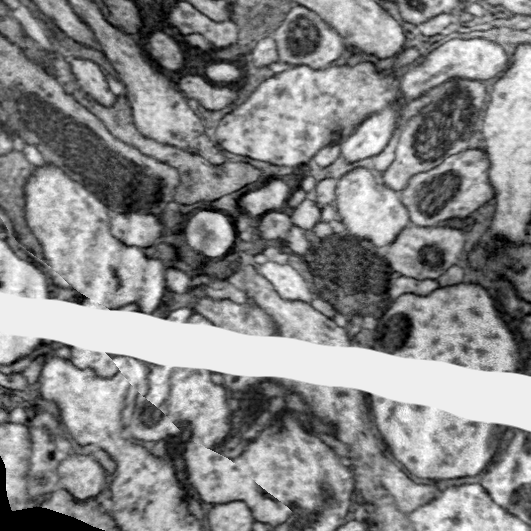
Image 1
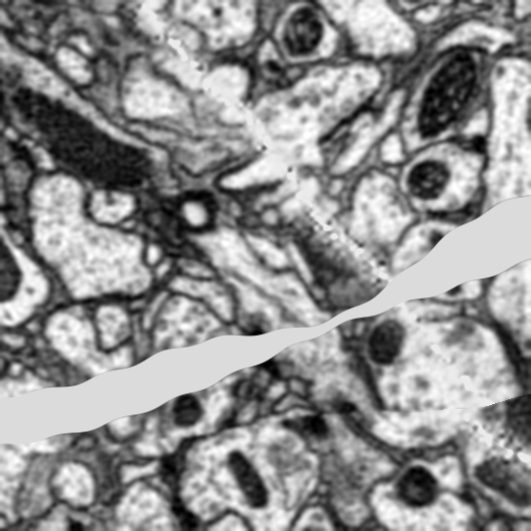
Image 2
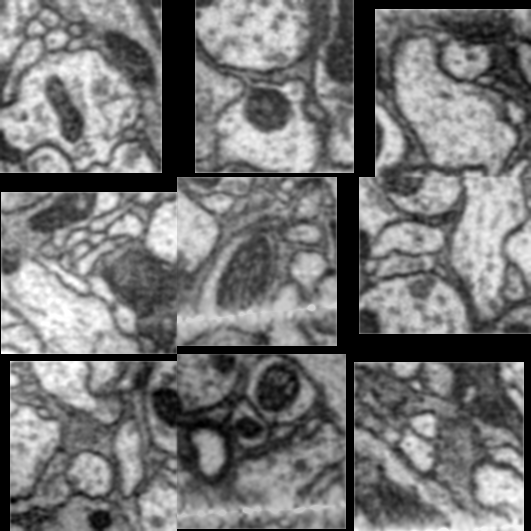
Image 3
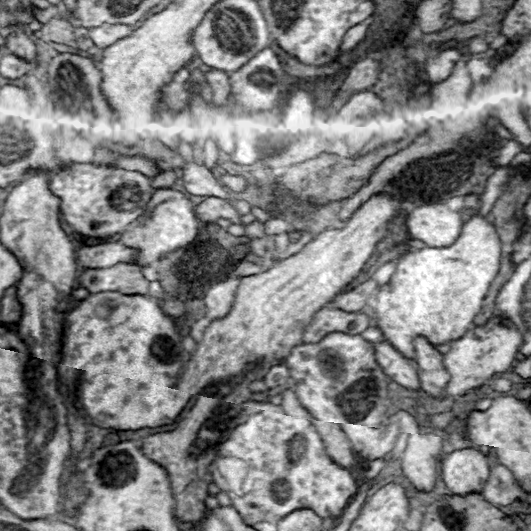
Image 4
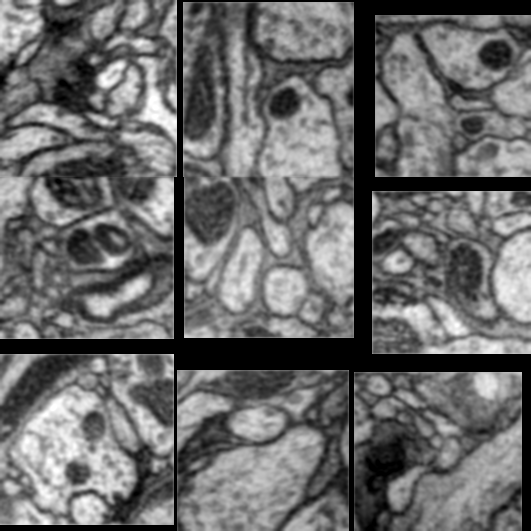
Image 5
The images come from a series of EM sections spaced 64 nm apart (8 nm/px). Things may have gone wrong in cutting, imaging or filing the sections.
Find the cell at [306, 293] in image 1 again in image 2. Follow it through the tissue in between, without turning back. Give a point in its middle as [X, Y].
[274, 257]

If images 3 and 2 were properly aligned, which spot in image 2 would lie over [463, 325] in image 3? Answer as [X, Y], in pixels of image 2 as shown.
[497, 372]

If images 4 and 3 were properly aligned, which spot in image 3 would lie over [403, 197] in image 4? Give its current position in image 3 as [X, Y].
[491, 30]

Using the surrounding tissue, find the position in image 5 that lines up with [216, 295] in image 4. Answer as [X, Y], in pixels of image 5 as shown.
[395, 488]

